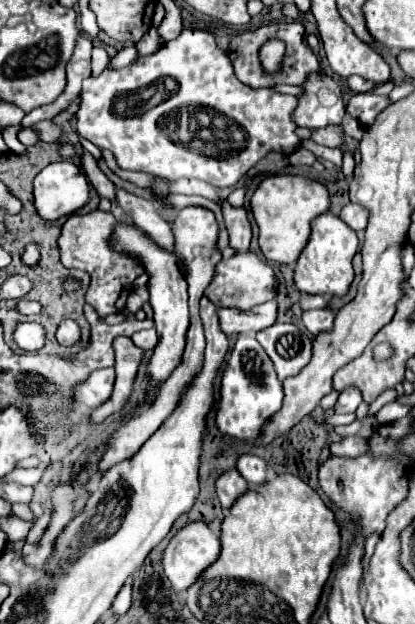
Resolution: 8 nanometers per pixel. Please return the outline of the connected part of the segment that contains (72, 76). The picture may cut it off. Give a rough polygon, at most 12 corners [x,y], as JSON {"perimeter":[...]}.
{"perimeter":[[77,38],[67,64],[67,86],[49,106],[25,114],[29,128],[49,120],[79,96],[81,80],[91,74],[91,38]]}

